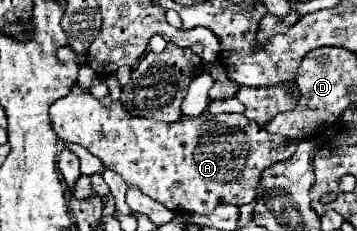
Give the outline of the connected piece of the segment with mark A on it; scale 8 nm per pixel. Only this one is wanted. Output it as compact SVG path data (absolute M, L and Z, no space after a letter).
M78 84L72 86L72 92L68 96L56 100L50 106L50 122L60 140L68 144L84 146L90 154L100 158L108 170L114 170L116 174L120 174L128 186L140 188L146 196L164 204L168 210L176 214L182 214L182 212L210 214L210 210L214 210L220 204L244 206L256 198L256 186L260 182L262 170L278 162L286 162L294 156L298 142L294 144L288 138L282 138L280 134L270 134L256 124L236 126L236 122L232 122L234 118L244 118L244 116L242 114L212 116L210 112L202 112L196 118L180 116L180 120L172 124L134 118L124 110L120 100L104 106L92 94L84 92Z

